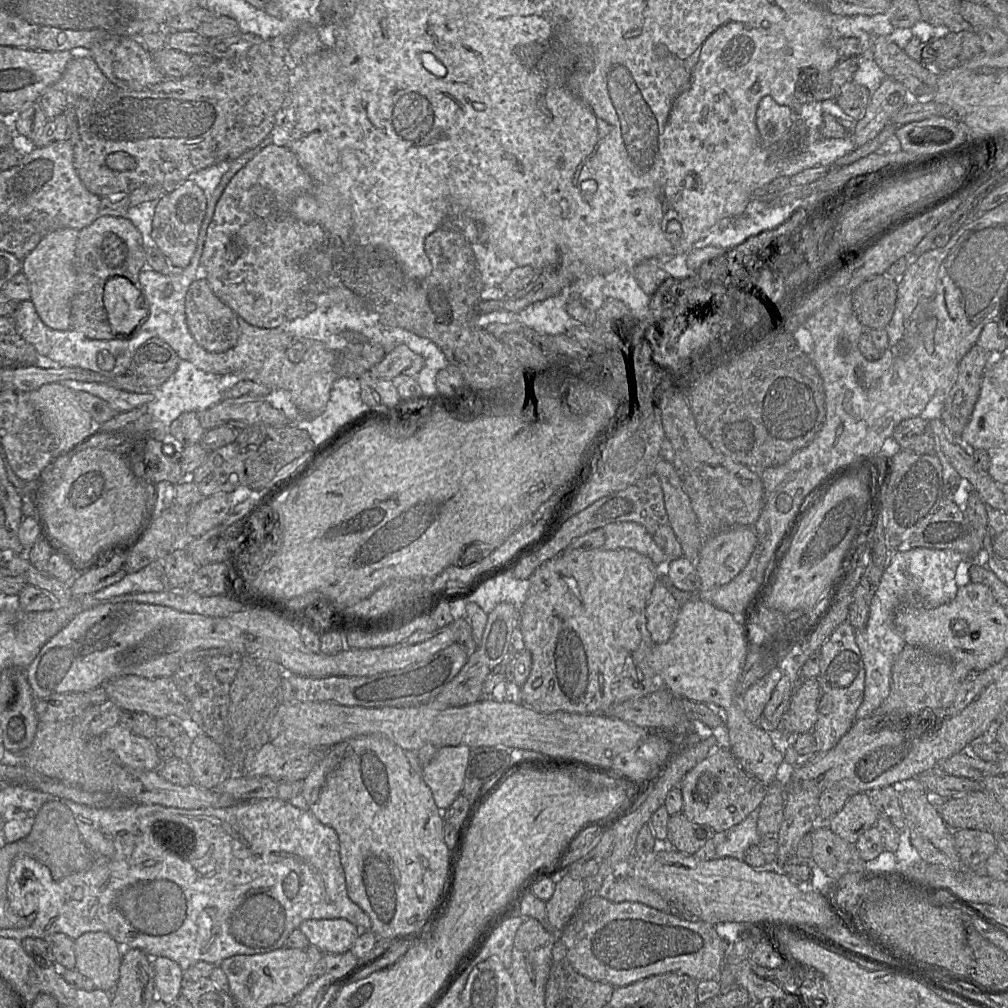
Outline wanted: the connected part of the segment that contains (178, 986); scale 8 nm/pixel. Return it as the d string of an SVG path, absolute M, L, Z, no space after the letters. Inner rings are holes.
M149 957L152 958L158 996L164 1003L169 1005L181 994L184 971L177 962L168 957Z

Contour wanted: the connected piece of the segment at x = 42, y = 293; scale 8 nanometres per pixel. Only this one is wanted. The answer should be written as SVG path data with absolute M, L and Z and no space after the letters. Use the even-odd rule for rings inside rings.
M72 228L52 231L22 260L22 272L29 284L30 299L42 322L54 330L72 328L71 300L76 287L74 256L78 233L78 230Z

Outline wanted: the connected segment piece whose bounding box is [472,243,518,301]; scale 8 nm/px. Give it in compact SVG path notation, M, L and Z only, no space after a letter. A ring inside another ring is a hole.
M472 243L472 246L483 284L480 300L503 300L507 294L499 285L517 264L507 256L498 256L485 244Z

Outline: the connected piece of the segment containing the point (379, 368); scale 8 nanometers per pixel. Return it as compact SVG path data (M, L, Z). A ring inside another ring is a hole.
M398 345L371 370L372 376L392 381L398 376L413 376L424 366L424 358L406 345Z

